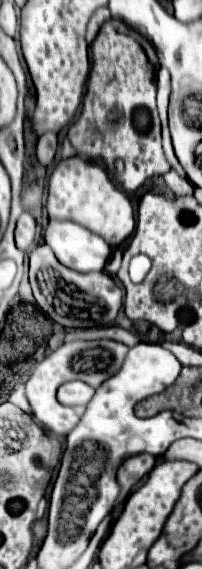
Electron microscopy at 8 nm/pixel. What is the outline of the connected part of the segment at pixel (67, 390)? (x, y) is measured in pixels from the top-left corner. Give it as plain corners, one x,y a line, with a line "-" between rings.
65,382
57,392
57,400
65,406
85,406
93,394
95,390
85,382

